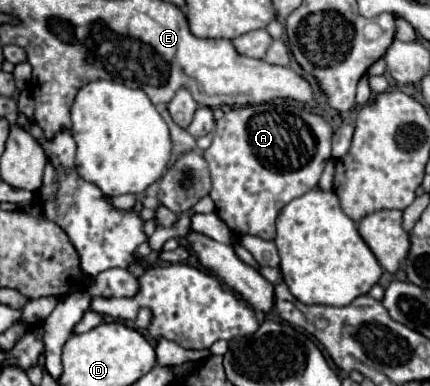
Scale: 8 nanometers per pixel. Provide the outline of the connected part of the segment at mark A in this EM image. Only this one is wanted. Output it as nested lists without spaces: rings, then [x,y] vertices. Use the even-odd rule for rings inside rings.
[[[266,102],[266,104],[256,104],[256,106],[242,106],[242,108],[232,108],[228,110],[218,122],[216,122],[216,132],[214,132],[214,140],[210,144],[210,148],[204,152],[204,158],[208,162],[210,168],[210,176],[212,176],[212,190],[210,190],[210,198],[216,204],[216,214],[228,224],[228,228],[238,234],[238,236],[260,236],[264,240],[272,240],[276,236],[276,216],[280,214],[280,210],[284,208],[284,204],[288,204],[290,200],[302,196],[304,192],[308,192],[308,188],[316,188],[318,180],[320,180],[320,172],[324,170],[324,164],[330,160],[330,142],[332,142],[332,128],[324,122],[322,116],[316,116],[296,104],[288,104],[288,102]]]

